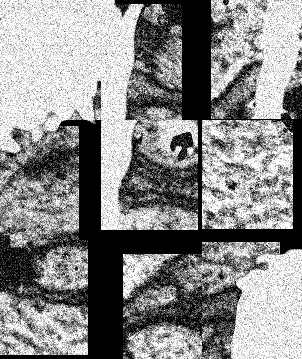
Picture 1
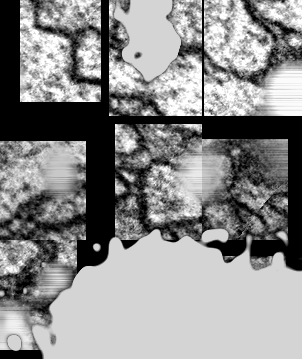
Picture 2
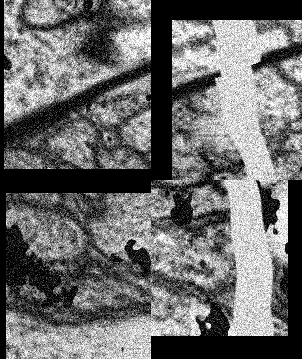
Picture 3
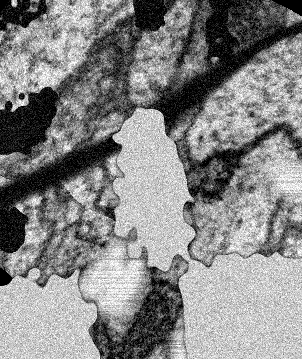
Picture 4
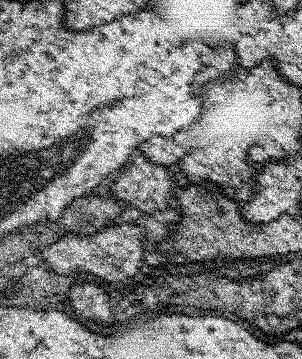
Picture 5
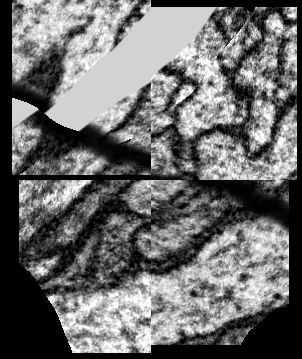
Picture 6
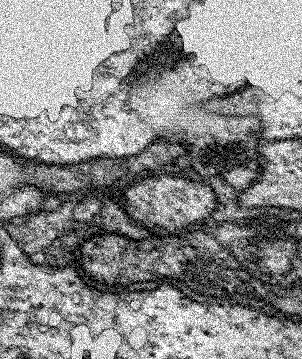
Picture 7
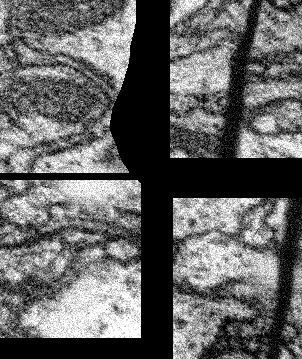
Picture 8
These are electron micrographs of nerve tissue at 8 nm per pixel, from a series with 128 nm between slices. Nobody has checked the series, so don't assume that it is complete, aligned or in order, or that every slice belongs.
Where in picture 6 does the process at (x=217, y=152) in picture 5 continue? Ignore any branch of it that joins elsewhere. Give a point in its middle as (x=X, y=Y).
(x=216, y=100)

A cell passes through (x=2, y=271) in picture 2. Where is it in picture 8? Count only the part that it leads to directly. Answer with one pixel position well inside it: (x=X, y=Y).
(x=212, y=71)

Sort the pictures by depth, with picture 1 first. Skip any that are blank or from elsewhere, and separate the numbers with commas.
1, 7, 6, 5, 3, 4, 2, 8

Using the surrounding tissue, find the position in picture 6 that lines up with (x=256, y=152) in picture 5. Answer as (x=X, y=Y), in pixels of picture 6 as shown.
(x=217, y=95)

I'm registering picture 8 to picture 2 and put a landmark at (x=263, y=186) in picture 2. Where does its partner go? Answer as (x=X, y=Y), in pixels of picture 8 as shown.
(x=55, y=116)

